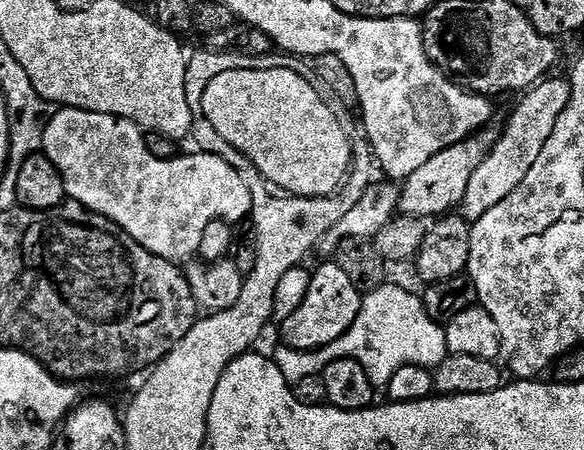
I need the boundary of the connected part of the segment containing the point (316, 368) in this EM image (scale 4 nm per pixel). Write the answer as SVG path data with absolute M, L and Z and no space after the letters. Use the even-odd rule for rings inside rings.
M384 282L379 288L366 293L363 305L357 314L357 322L337 342L312 352L298 352L286 346L279 346L273 353L275 365L289 382L318 376L334 360L355 360L365 366L376 389L386 389L389 378L397 374L403 366L421 366L435 369L449 355L447 350L447 330L425 310L422 299L391 282Z

